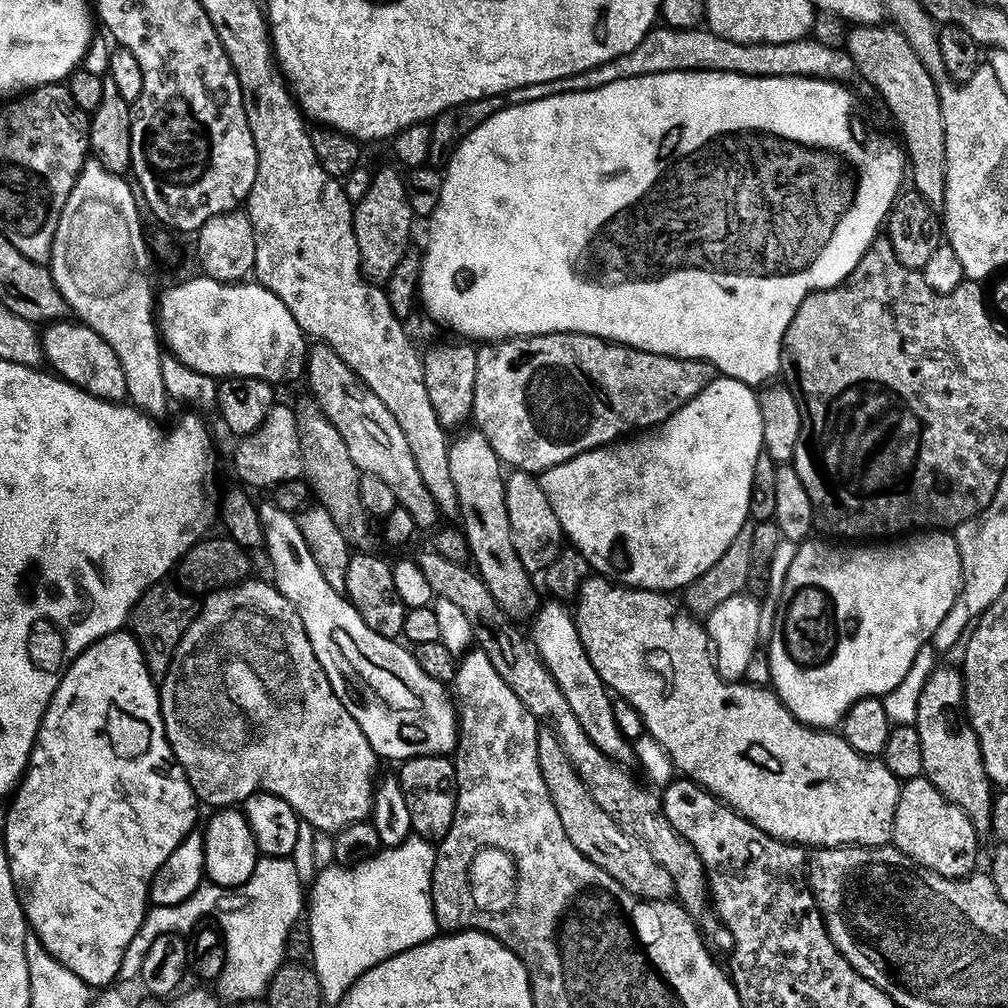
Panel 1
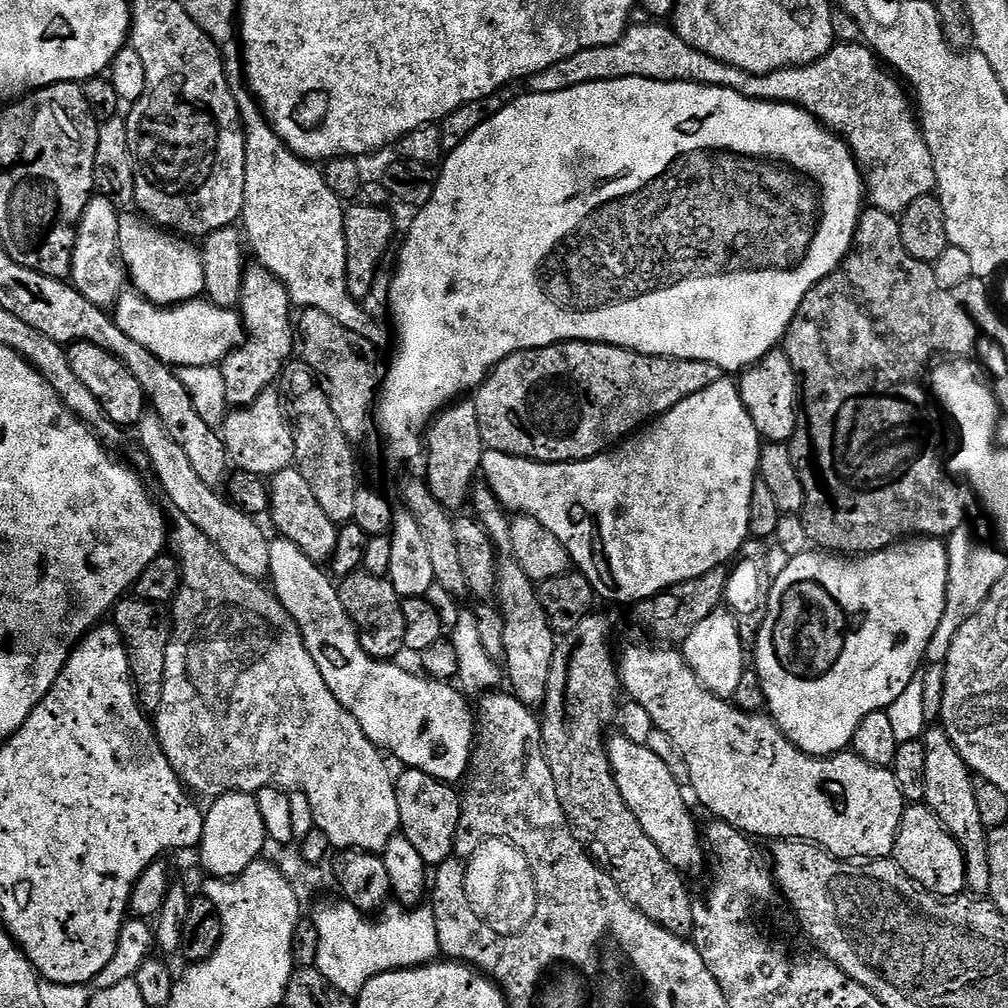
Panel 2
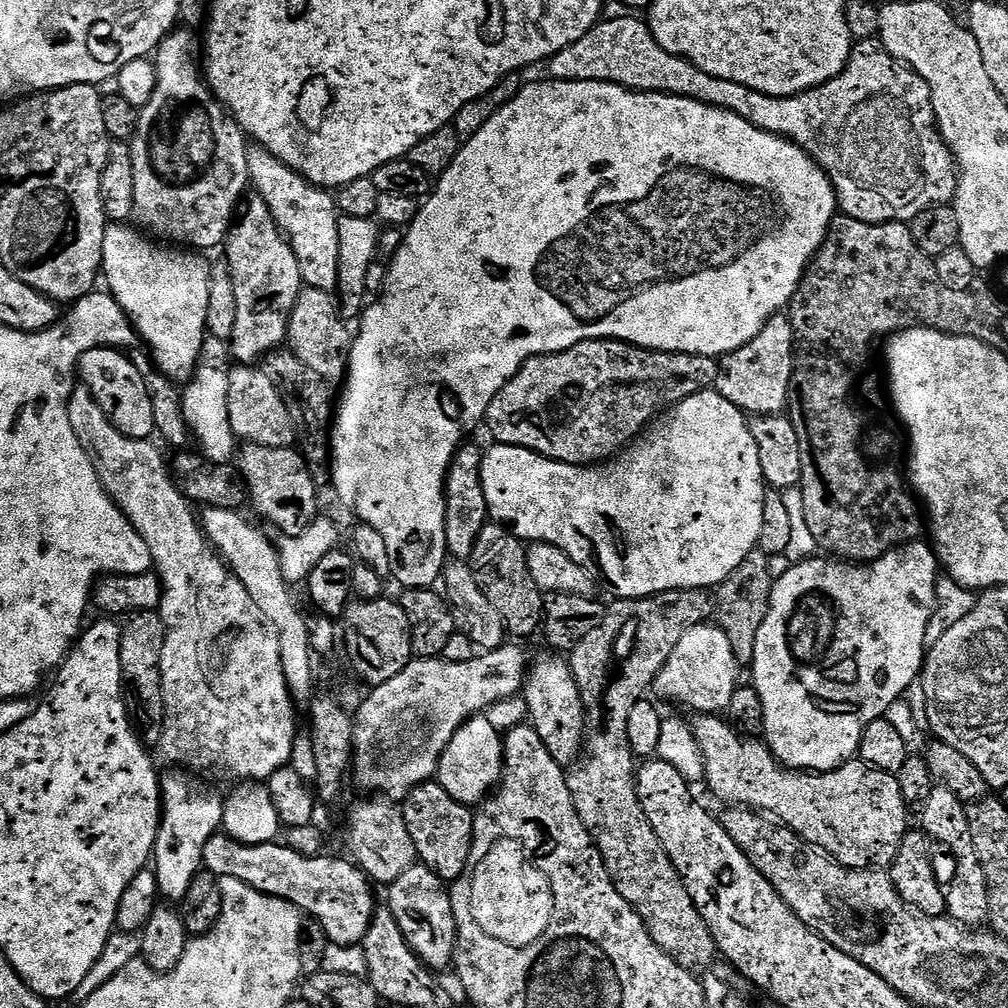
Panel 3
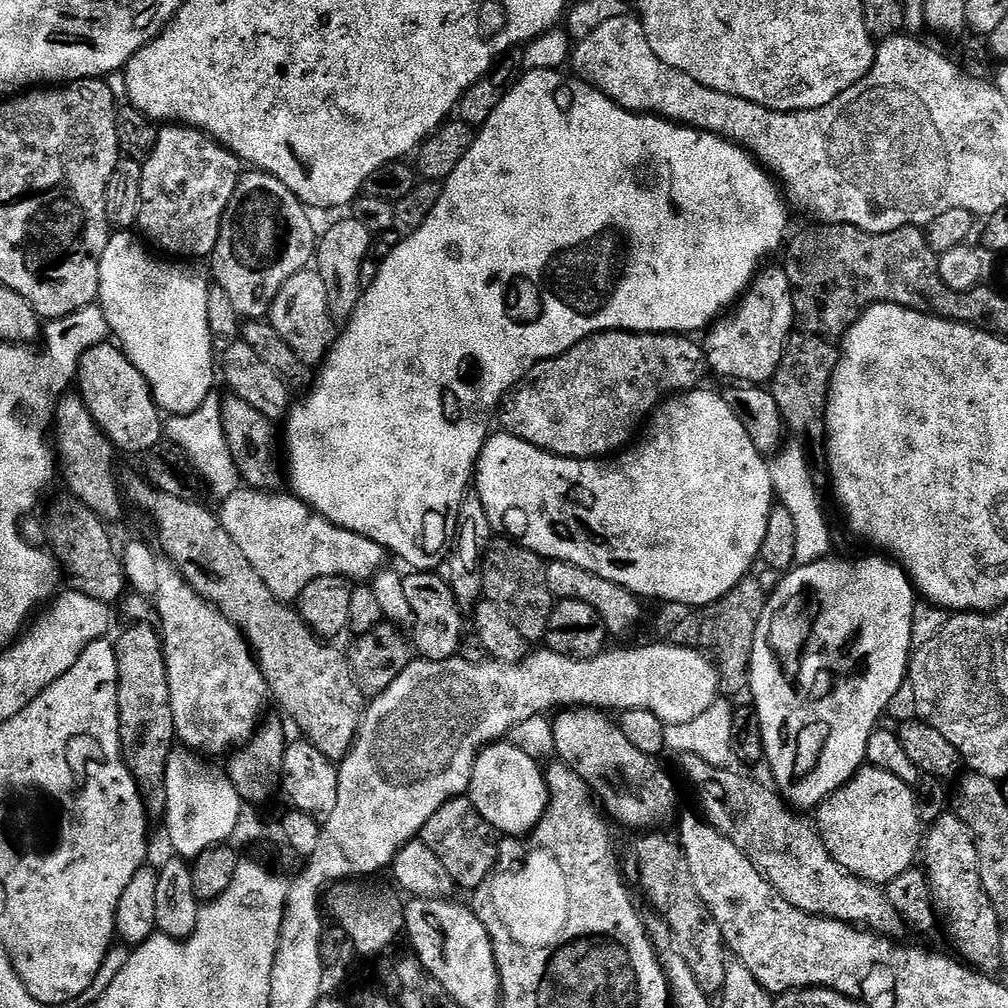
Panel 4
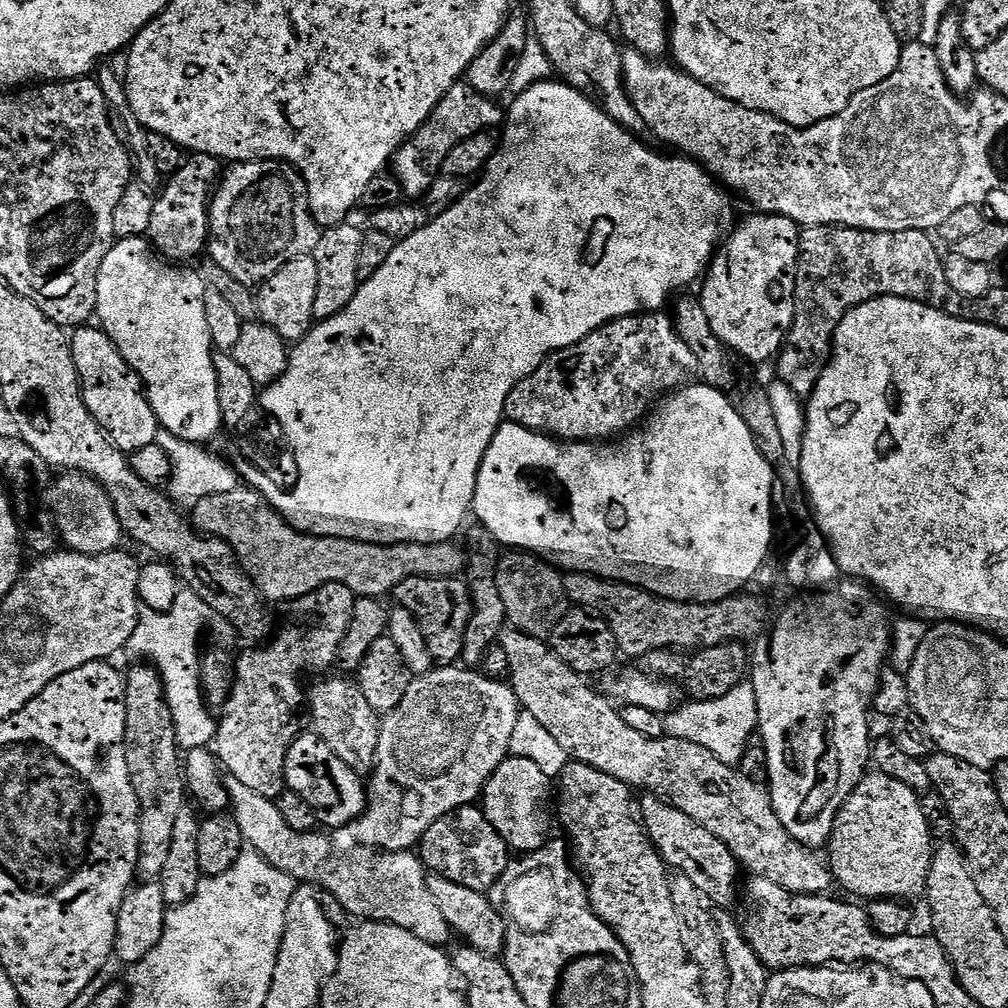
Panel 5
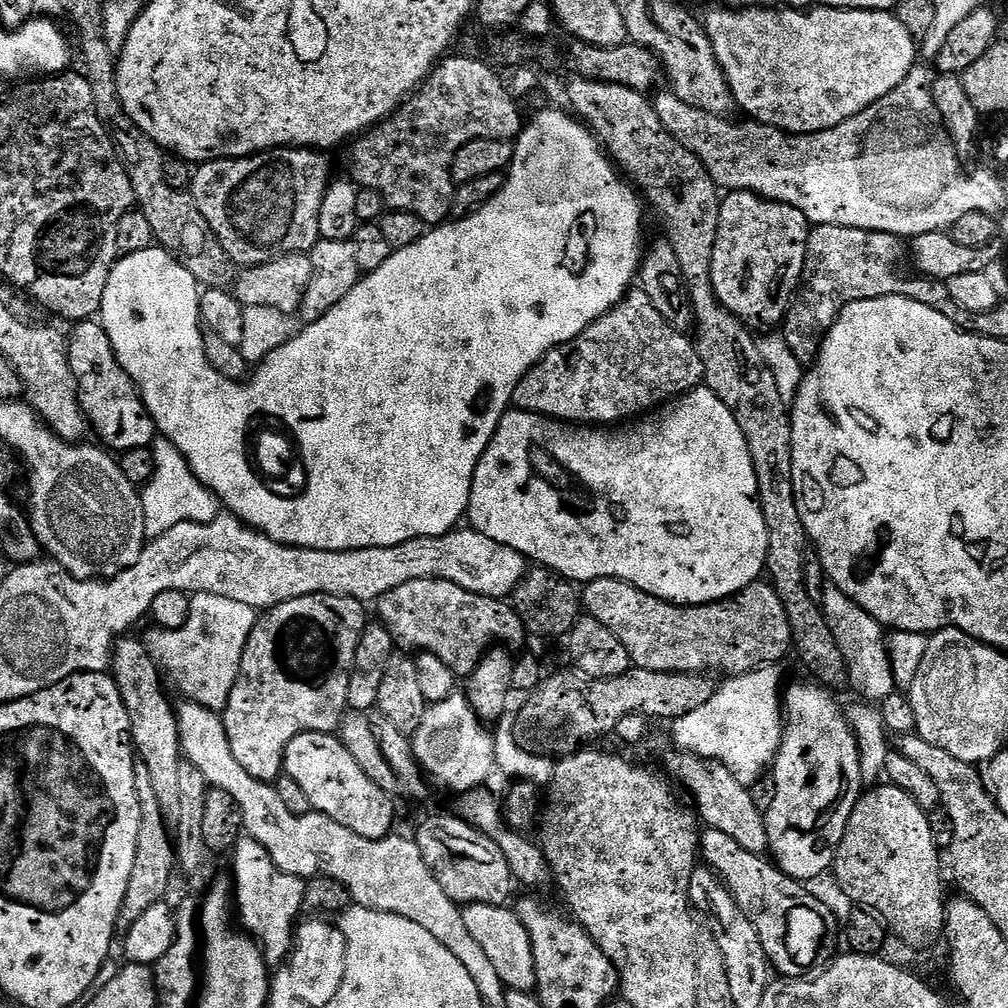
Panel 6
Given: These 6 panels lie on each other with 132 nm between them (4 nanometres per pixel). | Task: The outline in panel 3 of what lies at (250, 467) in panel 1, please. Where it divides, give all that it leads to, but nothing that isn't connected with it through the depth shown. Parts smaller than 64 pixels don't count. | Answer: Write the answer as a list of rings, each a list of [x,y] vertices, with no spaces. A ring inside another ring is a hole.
[[[236,364],[227,369],[230,390],[230,426],[234,430],[237,441],[270,446],[271,448],[291,448],[297,443],[296,427],[292,424],[290,410],[286,410],[286,402],[282,402],[282,394],[266,378],[266,374],[256,366]]]

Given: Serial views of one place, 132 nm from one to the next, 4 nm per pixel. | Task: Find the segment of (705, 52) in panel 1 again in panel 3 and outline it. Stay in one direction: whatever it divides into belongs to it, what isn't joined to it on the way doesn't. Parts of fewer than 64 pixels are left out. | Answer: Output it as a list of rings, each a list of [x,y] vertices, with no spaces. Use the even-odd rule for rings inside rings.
[[[620,14],[617,20],[601,19],[599,24],[595,24],[590,31],[582,34],[582,38],[578,38],[578,42],[574,42],[570,46],[566,46],[566,50],[558,50],[558,54],[554,54],[552,59],[547,61],[547,75],[553,80],[597,80],[598,82],[610,82],[611,84],[621,84],[624,88],[633,88],[635,92],[661,92],[662,94],[670,94],[671,96],[685,96],[691,100],[697,100],[703,104],[713,104],[716,108],[725,108],[734,114],[738,114],[738,118],[746,118],[754,126],[758,126],[762,130],[772,132],[776,136],[785,136],[790,142],[794,142],[804,151],[808,152],[819,164],[820,169],[830,178],[832,188],[836,192],[836,203],[839,211],[845,216],[854,218],[858,222],[866,222],[867,224],[890,224],[893,222],[911,222],[915,217],[936,205],[947,205],[949,201],[956,195],[956,177],[958,169],[956,166],[956,158],[946,146],[946,142],[940,137],[940,132],[936,128],[936,115],[934,114],[934,106],[932,105],[932,95],[930,94],[930,86],[926,86],[926,82],[913,70],[895,60],[890,53],[885,52],[883,47],[875,39],[861,40],[855,45],[848,59],[846,67],[840,71],[830,82],[826,82],[817,88],[811,88],[805,92],[799,92],[796,96],[767,96],[761,92],[750,90],[746,86],[742,86],[733,80],[726,78],[714,78],[714,74],[706,74],[706,70],[698,70],[698,66],[694,66],[686,58],[670,54],[670,50],[662,50],[662,46],[658,46],[658,42],[654,38],[654,34],[648,29],[647,23],[643,19],[635,20],[635,15]]]

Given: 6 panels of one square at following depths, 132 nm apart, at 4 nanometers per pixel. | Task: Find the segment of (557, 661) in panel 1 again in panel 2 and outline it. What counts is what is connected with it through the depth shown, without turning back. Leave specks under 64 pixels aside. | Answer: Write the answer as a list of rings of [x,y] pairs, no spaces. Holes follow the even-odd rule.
[[[623,734],[615,735],[609,735],[606,740],[608,761],[626,806],[630,808],[639,825],[649,835],[650,841],[654,842],[665,855],[667,862],[684,874],[698,871],[704,864],[704,856],[706,860],[706,844],[702,839],[702,828],[696,825],[696,820],[688,809],[688,800],[684,797],[685,789],[674,778],[674,774],[670,774],[670,766],[666,766],[666,762],[662,762],[662,758],[658,758],[658,754],[654,754],[654,750],[647,744],[639,745]]]

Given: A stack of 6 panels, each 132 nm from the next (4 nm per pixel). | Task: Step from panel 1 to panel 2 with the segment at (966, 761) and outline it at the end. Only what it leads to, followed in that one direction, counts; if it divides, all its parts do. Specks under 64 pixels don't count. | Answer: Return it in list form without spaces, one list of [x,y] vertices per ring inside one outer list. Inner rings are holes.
[[[932,726],[925,731],[923,737],[926,746],[926,794],[924,803],[950,830],[950,834],[962,846],[962,854],[966,858],[967,891],[977,897],[988,896],[990,890],[990,846],[988,845],[989,828],[982,822],[978,814],[978,798],[976,797],[976,780],[968,763],[958,754],[954,742],[945,734],[943,727]]]

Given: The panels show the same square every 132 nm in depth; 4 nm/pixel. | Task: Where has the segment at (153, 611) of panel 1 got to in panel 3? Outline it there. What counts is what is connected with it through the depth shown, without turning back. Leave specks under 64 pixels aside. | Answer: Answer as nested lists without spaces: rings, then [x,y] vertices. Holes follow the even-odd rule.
[[[159,611],[130,612],[123,617],[120,624],[120,665],[124,675],[124,703],[128,706],[128,718],[132,721],[137,733],[145,734],[149,745],[156,746],[160,743],[160,732],[164,728],[164,695],[162,694],[162,650],[164,649],[164,619]]]

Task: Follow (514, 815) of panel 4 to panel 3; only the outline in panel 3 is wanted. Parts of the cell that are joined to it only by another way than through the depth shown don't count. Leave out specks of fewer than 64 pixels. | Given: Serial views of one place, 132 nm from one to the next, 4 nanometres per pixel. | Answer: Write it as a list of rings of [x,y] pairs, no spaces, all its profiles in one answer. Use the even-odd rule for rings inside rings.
[[[481,714],[465,722],[454,734],[452,743],[449,744],[440,759],[438,783],[459,804],[476,806],[499,785],[503,774],[504,742],[502,733],[494,730],[494,726],[490,726],[487,715]]]

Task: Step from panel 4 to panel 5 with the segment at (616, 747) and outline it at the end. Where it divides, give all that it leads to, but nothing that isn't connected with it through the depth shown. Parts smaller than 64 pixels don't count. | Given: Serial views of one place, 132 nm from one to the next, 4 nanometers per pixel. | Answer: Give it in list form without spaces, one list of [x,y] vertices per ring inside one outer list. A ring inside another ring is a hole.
[[[641,795],[638,800],[638,811],[644,827],[648,829],[652,844],[659,849],[665,861],[679,875],[694,882],[713,905],[728,906],[736,896],[736,887],[740,884],[740,872],[742,873],[742,865],[732,853],[730,846],[722,838],[706,830],[706,826],[694,822],[690,814],[682,814],[682,810],[658,796]]]

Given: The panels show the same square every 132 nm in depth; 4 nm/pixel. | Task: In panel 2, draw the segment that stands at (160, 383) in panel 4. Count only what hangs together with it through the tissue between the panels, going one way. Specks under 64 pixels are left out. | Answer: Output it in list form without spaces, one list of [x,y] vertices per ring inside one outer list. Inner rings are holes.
[[[121,215],[119,226],[120,257],[130,277],[130,284],[152,304],[175,306],[204,296],[204,263],[195,243],[169,234],[165,229],[139,215]]]

